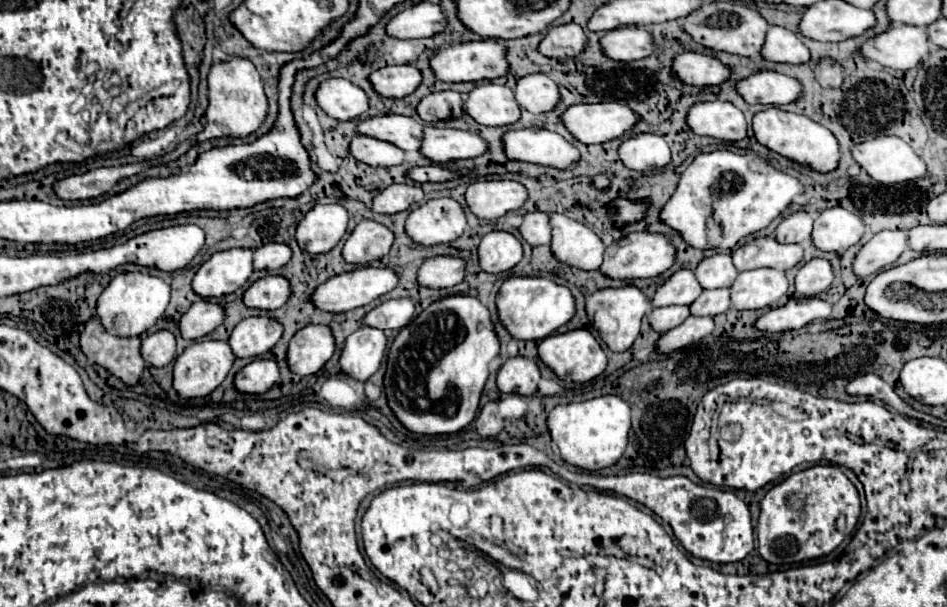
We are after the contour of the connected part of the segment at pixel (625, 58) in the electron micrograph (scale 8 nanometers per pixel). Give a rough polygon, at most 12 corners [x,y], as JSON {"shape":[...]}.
{"shape":[[647,30],[607,32],[599,46],[607,58],[633,62],[653,52]]}

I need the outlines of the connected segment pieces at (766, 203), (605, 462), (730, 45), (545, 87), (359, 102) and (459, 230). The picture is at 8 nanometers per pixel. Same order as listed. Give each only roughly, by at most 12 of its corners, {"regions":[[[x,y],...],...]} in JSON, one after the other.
{"regions":[[[713,150],[661,220],[693,248],[733,248],[805,186],[765,158]],[[619,396],[555,406],[553,446],[597,472],[625,452],[631,410]],[[733,2],[701,4],[681,26],[713,52],[753,56],[769,24]],[[549,76],[517,80],[521,108],[539,114],[555,108],[559,90]],[[345,78],[315,90],[317,106],[335,120],[367,110],[367,94]],[[453,198],[415,208],[405,232],[423,246],[457,240],[467,228]]]}

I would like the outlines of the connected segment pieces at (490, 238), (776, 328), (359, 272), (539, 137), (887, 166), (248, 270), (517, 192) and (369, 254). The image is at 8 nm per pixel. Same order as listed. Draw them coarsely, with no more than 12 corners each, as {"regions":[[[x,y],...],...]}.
{"regions":[[[489,232],[479,244],[485,272],[507,272],[523,260],[517,236]],[[797,298],[767,310],[755,326],[767,332],[803,328],[829,318],[821,298]],[[361,266],[315,290],[315,306],[347,312],[399,284],[393,268]],[[545,128],[507,130],[507,160],[569,168],[575,146]],[[897,136],[851,148],[881,184],[925,176],[923,160]],[[253,250],[215,252],[195,274],[203,298],[231,294],[253,274]],[[477,180],[467,188],[471,212],[497,220],[527,202],[517,180]],[[363,220],[343,246],[353,264],[383,258],[395,234],[381,222]]]}

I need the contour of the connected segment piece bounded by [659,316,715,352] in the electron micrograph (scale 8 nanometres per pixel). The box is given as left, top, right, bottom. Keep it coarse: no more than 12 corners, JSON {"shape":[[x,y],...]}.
{"shape":[[689,316],[659,338],[673,352],[711,334],[711,316]]}

